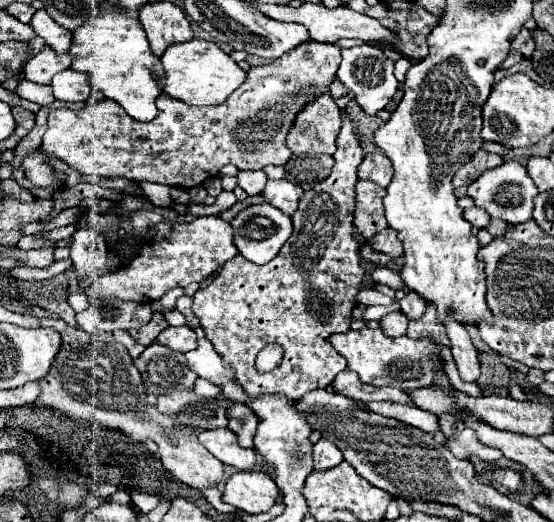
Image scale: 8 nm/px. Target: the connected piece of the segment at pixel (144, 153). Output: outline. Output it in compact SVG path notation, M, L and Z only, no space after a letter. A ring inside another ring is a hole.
M303 43L295 47L291 53L281 55L275 63L263 67L251 67L247 71L247 81L225 103L195 109L191 105L183 105L183 101L175 101L167 97L167 93L159 95L157 101L157 117L155 121L141 123L131 121L123 107L115 105L115 101L97 101L95 105L85 105L83 109L51 109L49 113L49 129L43 135L41 149L49 155L59 157L69 167L81 171L83 175L101 175L101 177L125 177L131 181L151 181L163 183L171 187L197 187L205 183L205 179L215 177L225 163L233 163L239 169L263 169L265 165L285 165L291 157L291 151L285 145L285 135L299 113L299 109L329 89L331 79L335 77L337 65L341 61L339 45L323 45L323 43Z

